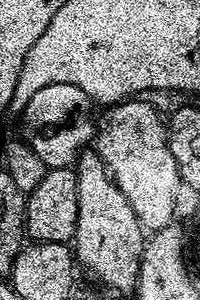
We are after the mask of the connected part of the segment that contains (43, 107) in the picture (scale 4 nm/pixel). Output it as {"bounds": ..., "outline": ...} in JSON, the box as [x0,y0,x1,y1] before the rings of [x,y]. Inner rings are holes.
{"bounds":[23,83,95,169],"outline":[[[51,83],[35,91],[23,114],[25,133],[23,139],[43,159],[46,169],[68,169],[81,156],[85,145],[94,140],[95,117],[93,121],[94,102],[87,94],[71,83]]]}

